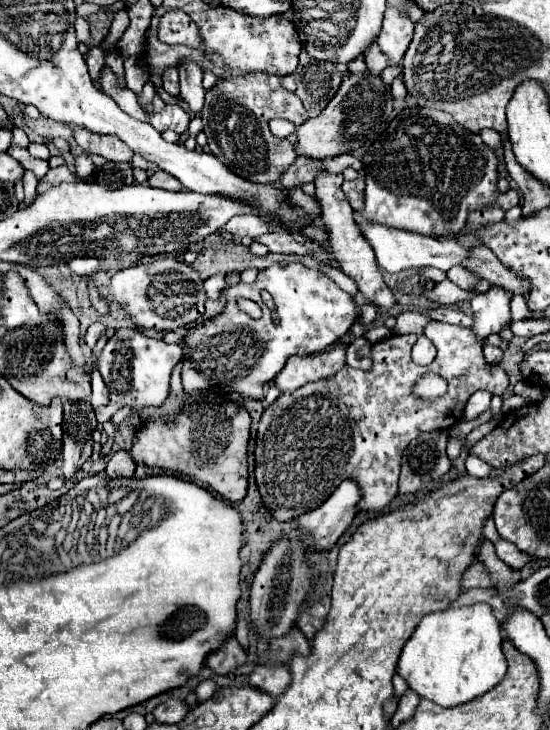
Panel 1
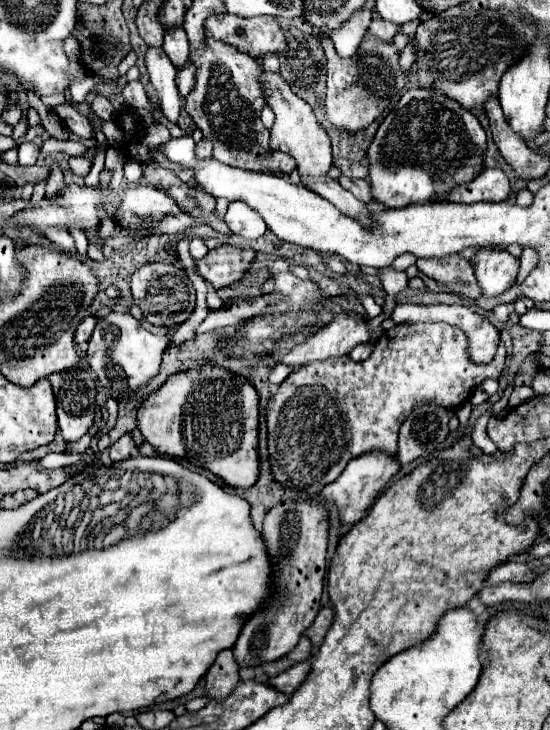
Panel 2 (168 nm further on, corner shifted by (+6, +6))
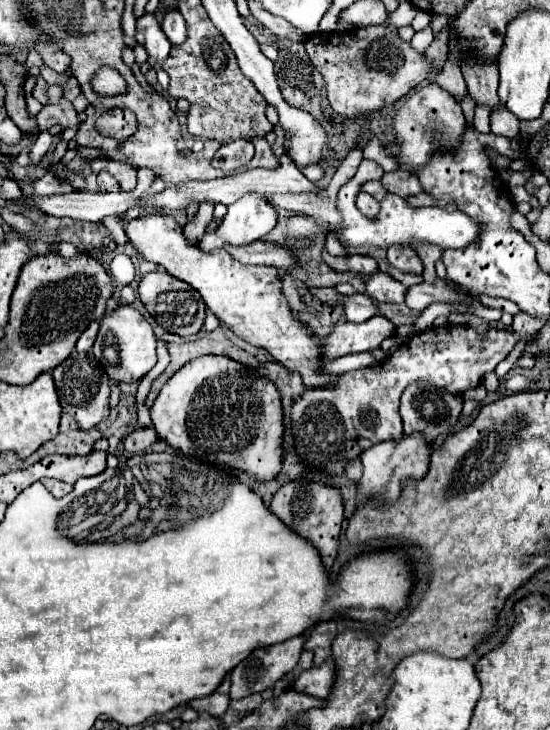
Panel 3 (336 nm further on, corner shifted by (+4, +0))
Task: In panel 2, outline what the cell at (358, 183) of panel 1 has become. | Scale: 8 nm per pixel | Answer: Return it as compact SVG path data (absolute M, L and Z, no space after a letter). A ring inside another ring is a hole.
M340 176L338 182L350 190L358 200L364 200L364 202L370 202L372 200L372 194L370 194L370 186L366 180L360 180L360 178L346 178L346 176Z

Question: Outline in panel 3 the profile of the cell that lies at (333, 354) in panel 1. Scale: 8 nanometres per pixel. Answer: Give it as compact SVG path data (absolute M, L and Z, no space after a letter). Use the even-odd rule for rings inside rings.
M372 316L366 322L338 322L334 332L324 338L322 352L326 358L340 358L352 352L368 352L380 348L382 340L390 338L396 326L384 316Z

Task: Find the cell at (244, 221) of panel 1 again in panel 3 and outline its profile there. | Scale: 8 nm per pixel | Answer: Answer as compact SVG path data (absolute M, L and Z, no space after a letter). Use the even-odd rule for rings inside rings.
M246 194L246 196L242 196L240 200L236 200L234 204L228 206L228 212L222 218L222 222L212 232L206 232L198 246L205 252L209 252L214 248L222 248L226 244L230 244L230 246L252 244L256 240L262 240L276 226L276 220L278 220L278 210L268 202L266 196L262 196L262 194Z

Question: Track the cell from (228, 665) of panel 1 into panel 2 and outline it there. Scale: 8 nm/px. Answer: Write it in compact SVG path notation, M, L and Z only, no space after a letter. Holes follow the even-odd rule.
M222 650L206 672L206 694L214 700L224 700L240 682L238 664L232 650Z

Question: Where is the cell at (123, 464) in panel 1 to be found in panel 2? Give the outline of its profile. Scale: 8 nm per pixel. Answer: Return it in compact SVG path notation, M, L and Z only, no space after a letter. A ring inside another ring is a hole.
M126 434L122 436L116 444L110 446L110 458L112 462L122 462L122 460L128 460L130 456L136 454L136 446L134 446L134 440Z

